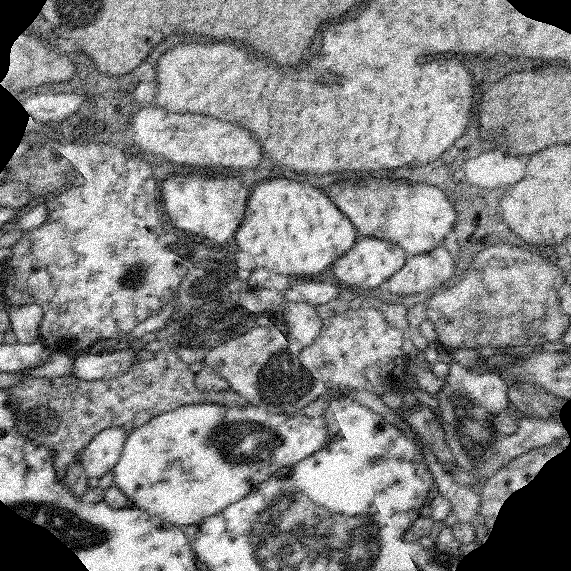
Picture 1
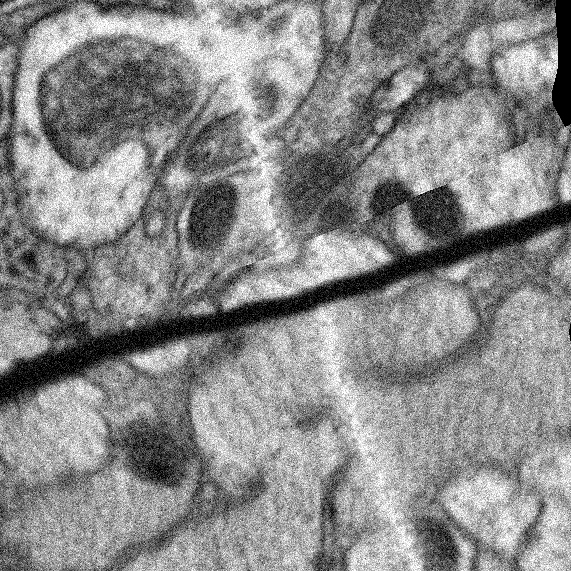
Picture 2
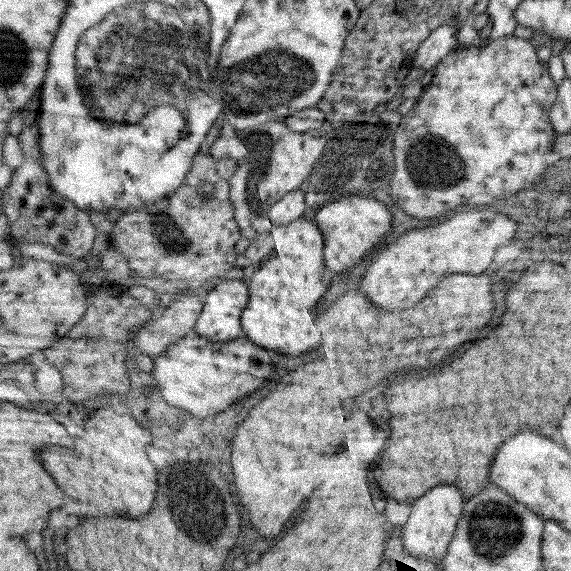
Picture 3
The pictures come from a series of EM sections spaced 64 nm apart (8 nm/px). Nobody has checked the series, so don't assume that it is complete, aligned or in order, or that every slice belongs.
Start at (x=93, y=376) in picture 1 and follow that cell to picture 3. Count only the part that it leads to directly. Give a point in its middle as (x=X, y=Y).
(x=435, y=48)

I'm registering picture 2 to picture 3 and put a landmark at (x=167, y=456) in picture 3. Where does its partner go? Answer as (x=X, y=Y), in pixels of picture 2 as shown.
(x=119, y=408)

